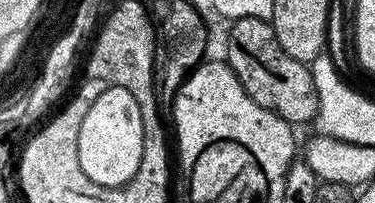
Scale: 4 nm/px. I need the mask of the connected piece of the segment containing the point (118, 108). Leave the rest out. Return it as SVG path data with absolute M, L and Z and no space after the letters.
M105 86L88 107L86 117L82 117L82 129L78 129L78 161L82 173L90 177L90 181L98 181L98 185L107 187L121 187L126 185L138 173L138 165L144 161L144 134L142 133L142 112L138 109L138 101L134 96L126 93L121 87Z

